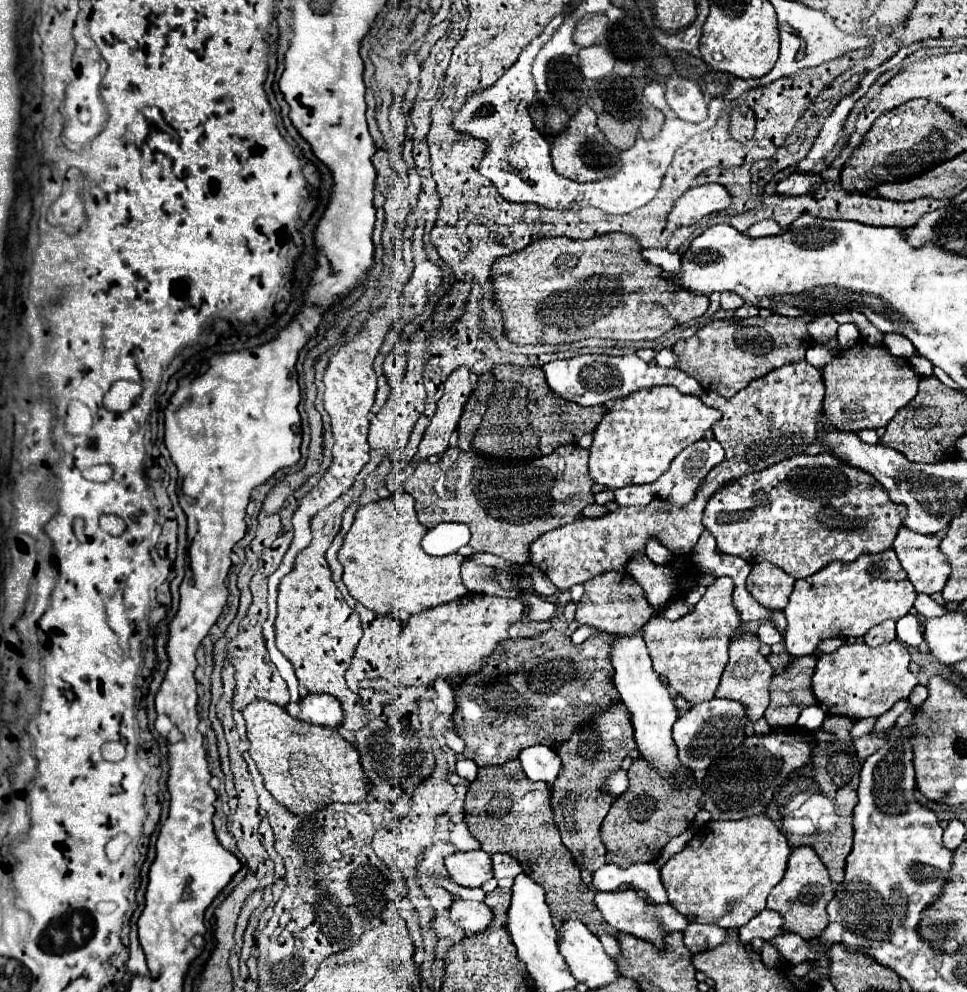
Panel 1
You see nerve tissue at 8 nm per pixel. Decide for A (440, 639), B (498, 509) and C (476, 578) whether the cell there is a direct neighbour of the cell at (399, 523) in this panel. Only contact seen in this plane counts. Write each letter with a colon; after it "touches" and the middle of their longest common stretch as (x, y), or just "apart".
A: touches (442, 604)
B: touches (415, 509)
C: touches (460, 576)

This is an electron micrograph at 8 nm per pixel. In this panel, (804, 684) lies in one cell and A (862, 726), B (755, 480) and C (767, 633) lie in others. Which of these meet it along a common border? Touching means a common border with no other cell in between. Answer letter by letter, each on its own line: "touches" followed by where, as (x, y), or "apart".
A: apart
B: apart
C: apart

